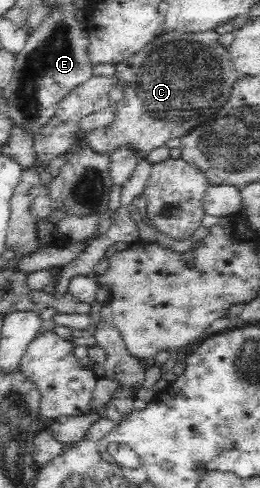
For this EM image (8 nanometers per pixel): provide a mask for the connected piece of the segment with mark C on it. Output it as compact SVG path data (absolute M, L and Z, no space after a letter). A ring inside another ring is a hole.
M215 30L202 33L166 31L132 57L115 63L114 77L124 83L122 99L114 104L113 120L104 131L98 126L83 134L83 145L100 155L112 155L117 149L129 148L140 160L146 160L152 149L162 147L168 139L182 138L200 125L210 123L230 99L234 83L242 77L231 62L227 49L219 43L219 36Z

